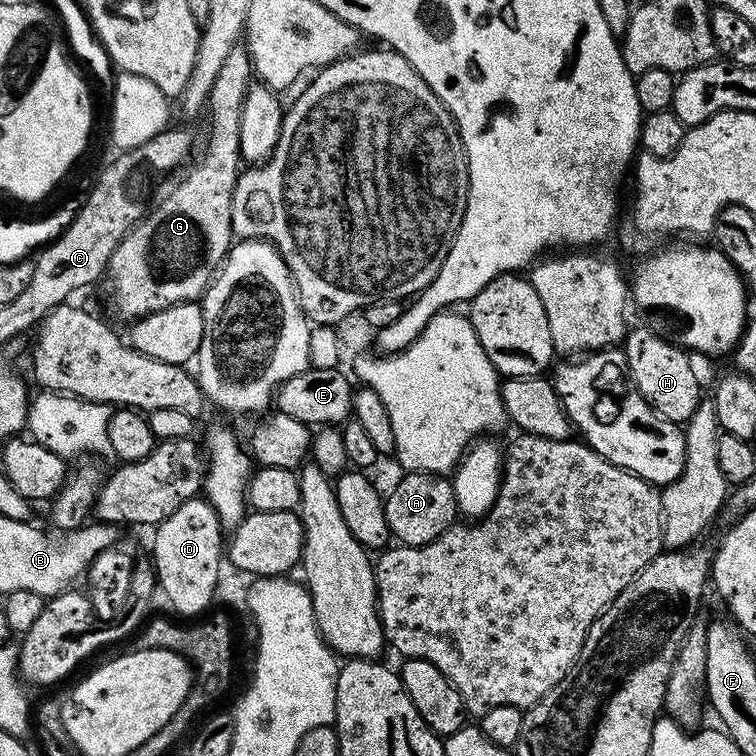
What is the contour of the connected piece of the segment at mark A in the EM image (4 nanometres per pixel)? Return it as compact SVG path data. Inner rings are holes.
M408 472L392 488L392 493L384 496L384 509L386 510L386 522L388 531L393 537L396 536L401 545L409 548L417 548L423 544L434 542L452 524L457 523L458 509L456 495L452 489L451 479L447 475L434 472Z

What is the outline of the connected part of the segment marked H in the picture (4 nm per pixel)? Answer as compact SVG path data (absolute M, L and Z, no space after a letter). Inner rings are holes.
M635 328L622 341L624 363L628 365L627 377L659 416L683 425L694 414L702 399L700 380L696 377L695 366L692 365L693 357L680 345L665 340L651 328Z

